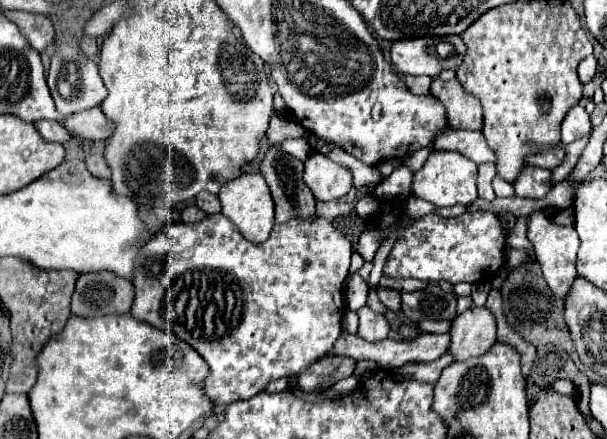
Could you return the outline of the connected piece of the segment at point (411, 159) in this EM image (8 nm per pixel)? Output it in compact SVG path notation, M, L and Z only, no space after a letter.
M432 143L428 145L428 147L424 147L424 149L420 149L420 151L416 151L414 155L408 155L404 161L402 161L402 165L404 167L408 167L408 169L412 169L412 171L418 171L424 163L426 163L426 159L428 159L428 155L432 153Z

